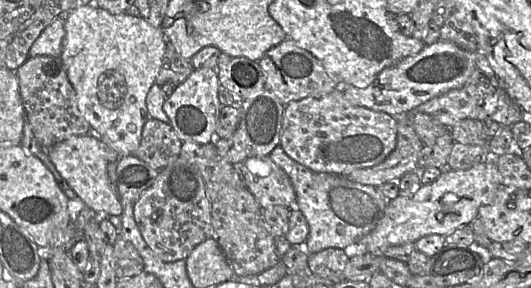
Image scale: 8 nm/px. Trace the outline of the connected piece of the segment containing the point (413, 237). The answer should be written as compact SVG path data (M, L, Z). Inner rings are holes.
M492 158L469 169L442 172L435 181L419 186L412 195L398 195L390 200L375 229L354 248L344 251L350 257L356 253L383 255L387 247L414 243L430 234L448 236L459 228L469 226L478 217L479 208L494 201L501 186L501 175Z

